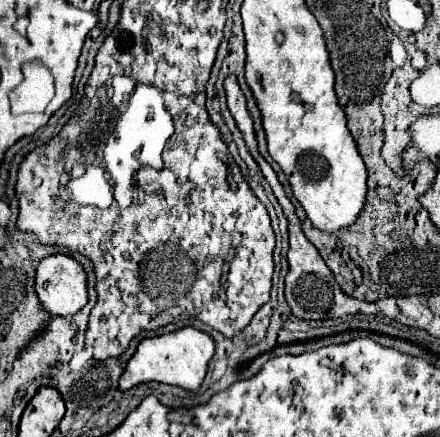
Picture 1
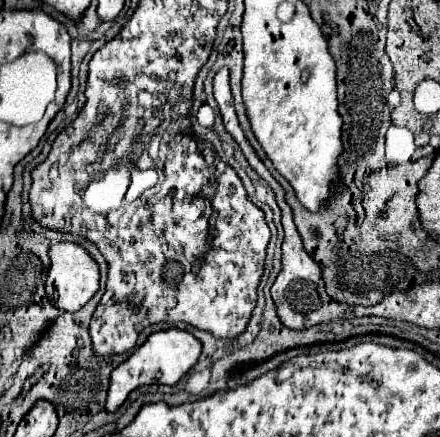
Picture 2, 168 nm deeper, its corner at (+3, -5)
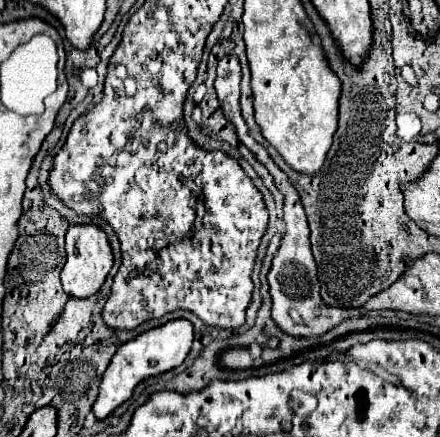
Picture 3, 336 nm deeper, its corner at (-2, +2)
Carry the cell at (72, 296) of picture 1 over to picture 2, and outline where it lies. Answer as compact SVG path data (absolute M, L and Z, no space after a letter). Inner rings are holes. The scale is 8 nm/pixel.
M58 242L50 248L50 272L46 280L46 296L48 300L64 312L78 312L100 288L100 268L96 260L74 242Z

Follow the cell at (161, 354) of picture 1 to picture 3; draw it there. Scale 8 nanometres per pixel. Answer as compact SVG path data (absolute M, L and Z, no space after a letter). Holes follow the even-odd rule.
M173 319L161 327L149 329L145 333L141 333L139 337L127 341L121 345L119 353L115 353L115 357L111 359L111 365L107 367L107 373L103 375L103 381L99 385L99 397L93 405L93 413L97 415L97 419L105 419L113 409L117 409L121 403L125 403L133 389L147 377L153 375L161 375L165 371L171 371L175 367L179 367L193 345L195 333L193 333L193 325L187 319Z

